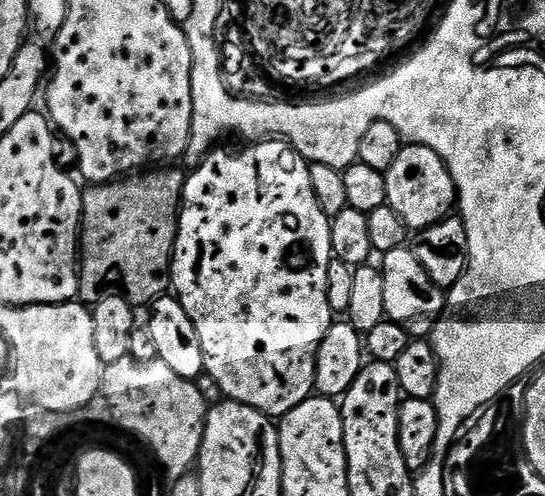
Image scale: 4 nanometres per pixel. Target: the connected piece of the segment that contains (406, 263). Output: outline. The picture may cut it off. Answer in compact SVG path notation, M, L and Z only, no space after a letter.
M411 248L395 249L383 254L384 265L379 266L382 275L382 303L384 315L389 321L404 326L413 338L420 339L431 334L437 317L444 312L445 290L439 289L422 271L422 263L414 259Z

